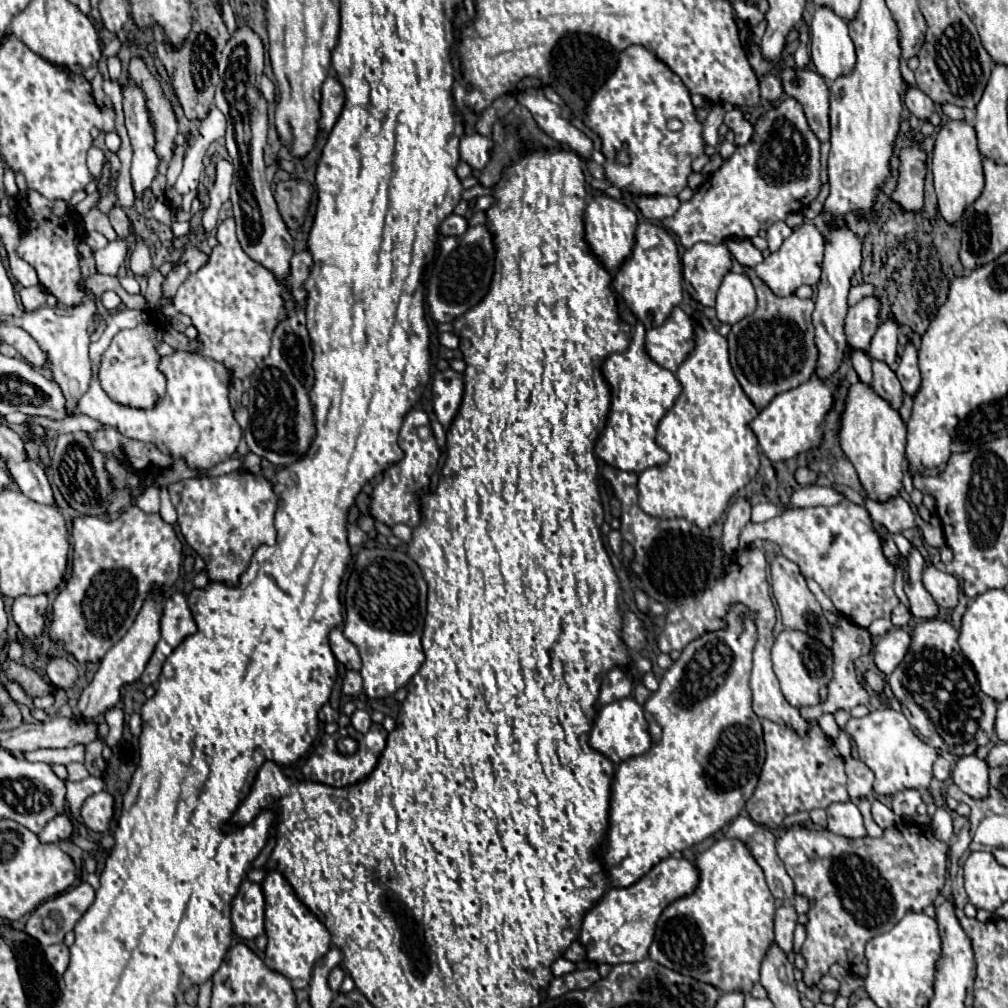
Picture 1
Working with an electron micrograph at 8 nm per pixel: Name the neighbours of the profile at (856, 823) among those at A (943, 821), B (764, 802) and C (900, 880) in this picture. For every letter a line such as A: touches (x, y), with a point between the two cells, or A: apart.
A: apart
B: touches (837, 801)
C: touches (843, 835)

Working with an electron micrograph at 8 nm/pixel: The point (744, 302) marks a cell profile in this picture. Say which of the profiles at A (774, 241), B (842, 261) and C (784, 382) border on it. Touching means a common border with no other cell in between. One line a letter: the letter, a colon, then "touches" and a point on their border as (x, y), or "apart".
A: apart
B: apart
C: touches (756, 300)

